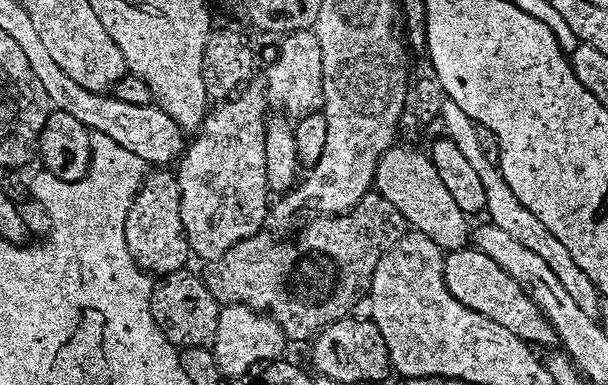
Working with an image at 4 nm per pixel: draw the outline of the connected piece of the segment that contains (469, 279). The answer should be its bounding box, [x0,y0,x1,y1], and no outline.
[442,248,554,347]

